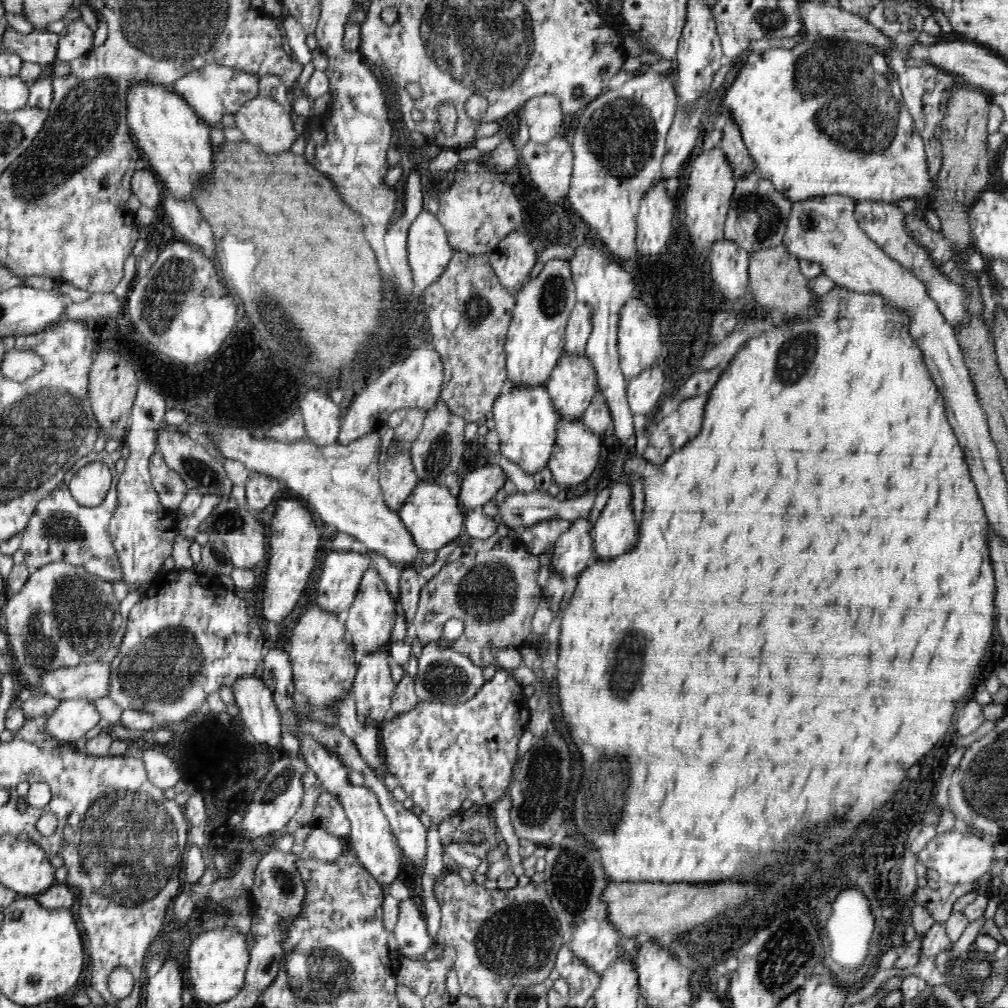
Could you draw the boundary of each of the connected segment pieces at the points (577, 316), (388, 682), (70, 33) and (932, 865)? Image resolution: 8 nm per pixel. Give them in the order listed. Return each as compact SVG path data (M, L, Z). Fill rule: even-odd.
M577 301L567 320L564 354L570 354L570 357L581 357L585 354L592 328L590 316L590 307Z
M388 650L364 655L353 682L357 714L364 714L368 725L380 726L391 716L395 682L390 673Z
M81 18L73 20L59 34L57 60L69 62L84 56L93 48L93 37L94 33Z
M948 830L944 834L936 835L926 847L922 849L917 858L926 869L936 870L943 884L964 884L983 881L986 872L989 872L993 861L992 841L983 836L964 834L960 830Z

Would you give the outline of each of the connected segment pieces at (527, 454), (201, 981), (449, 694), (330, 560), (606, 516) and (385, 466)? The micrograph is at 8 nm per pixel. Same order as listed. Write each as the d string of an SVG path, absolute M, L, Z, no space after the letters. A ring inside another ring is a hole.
M506 382L503 391L492 408L495 430L500 440L497 456L506 456L526 472L536 472L548 466L557 440L559 414L554 408L546 383L538 388L509 388Z
M228 930L199 934L188 948L188 976L192 980L196 998L210 1005L232 1000L242 988L249 959L248 941L244 934L236 931L230 934Z
M436 641L428 642L422 647L417 660L417 675L415 676L415 689L419 700L460 702L470 700L472 696L486 682L482 669L476 666L467 656L449 649L438 649Z
M333 548L322 562L316 603L330 613L344 616L354 601L364 571L370 566L368 556Z
M618 482L590 532L597 559L613 559L629 552L637 540L637 524L630 485Z
M410 449L388 458L381 465L380 487L382 488L387 510L400 515L400 510L410 493L417 487L415 466L410 459Z

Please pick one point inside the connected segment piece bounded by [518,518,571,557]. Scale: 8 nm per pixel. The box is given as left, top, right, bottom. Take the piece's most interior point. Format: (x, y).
(536, 539)

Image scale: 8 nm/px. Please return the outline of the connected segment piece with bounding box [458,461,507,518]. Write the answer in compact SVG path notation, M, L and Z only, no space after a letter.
M497 461L468 474L462 480L462 489L458 494L464 518L471 510L480 510L486 502L493 501L492 496L504 487L506 478Z

